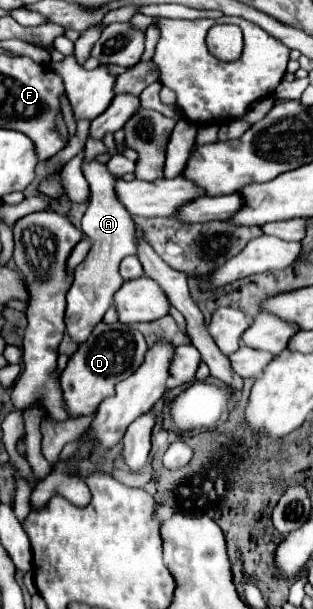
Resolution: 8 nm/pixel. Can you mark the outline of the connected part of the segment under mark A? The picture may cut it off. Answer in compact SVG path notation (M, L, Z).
M98 161L82 165L82 171L92 191L90 205L82 217L82 231L86 237L90 237L92 249L88 257L76 267L74 283L66 295L66 301L68 301L66 329L70 339L76 345L84 343L84 339L88 339L88 335L94 331L96 323L102 321L104 313L112 305L112 295L124 283L122 277L118 275L120 261L128 255L136 255L136 227L134 227L134 221L130 219L130 213L116 199L116 193L114 193L116 177L106 169L106 165Z

